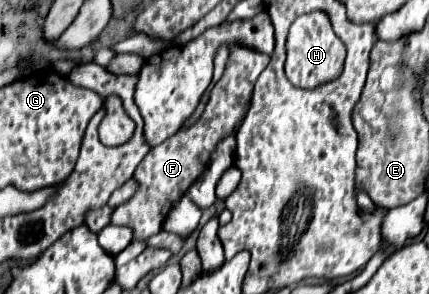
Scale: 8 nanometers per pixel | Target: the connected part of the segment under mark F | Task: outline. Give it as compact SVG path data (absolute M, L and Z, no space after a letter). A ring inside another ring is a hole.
M235 44L233 48L229 48L229 60L227 60L223 78L213 84L203 114L193 126L175 132L175 136L167 138L163 144L147 152L147 156L135 168L135 174L133 174L133 180L137 182L137 190L127 202L123 202L113 210L111 214L113 224L133 228L135 232L133 240L151 238L155 232L161 232L165 216L169 214L173 204L181 200L187 188L195 182L195 176L203 172L203 168L207 166L209 154L215 150L215 144L223 136L227 136L227 132L231 132L235 124L241 124L245 116L243 108L247 108L247 100L251 100L255 80L267 68L267 64L269 64L269 56L263 52L255 52L253 48L247 48L241 44ZM141 232L149 232L149 234L143 234L141 238Z

